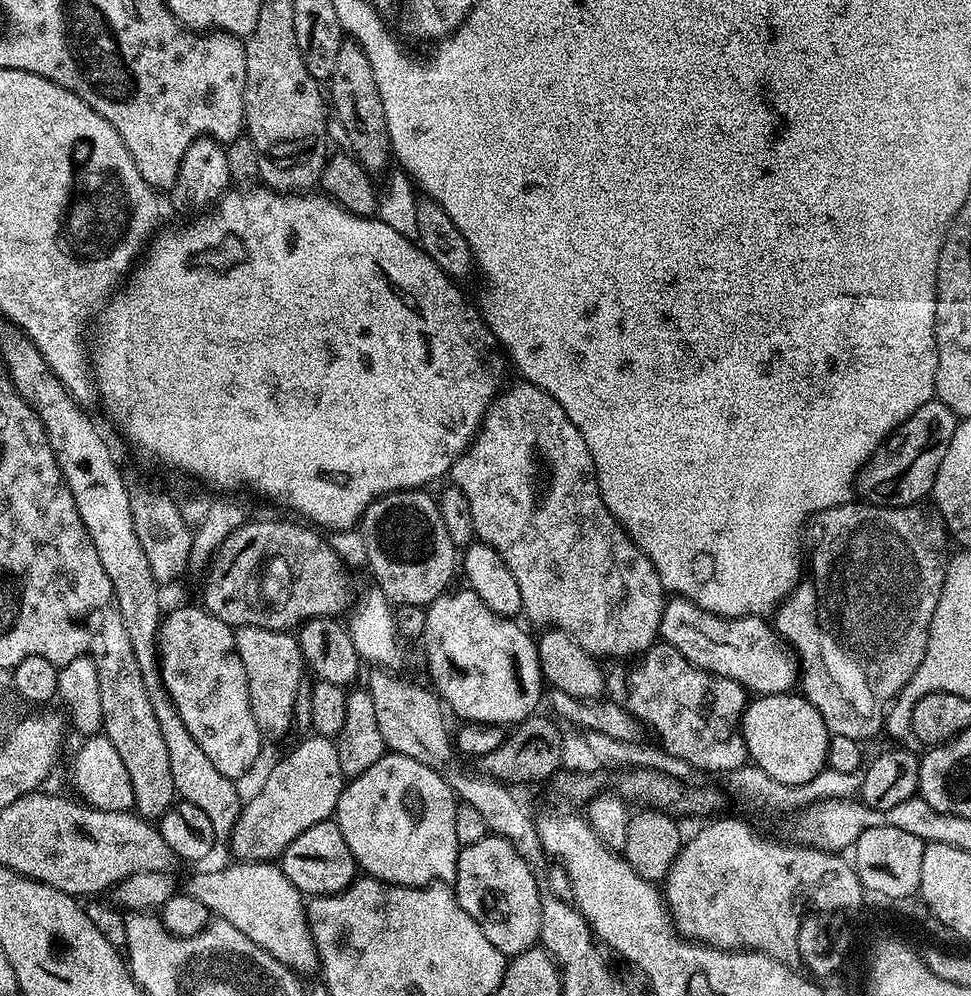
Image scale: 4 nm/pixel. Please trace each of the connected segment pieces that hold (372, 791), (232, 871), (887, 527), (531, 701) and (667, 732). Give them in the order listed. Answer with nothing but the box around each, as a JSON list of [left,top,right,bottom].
[[334,752,461,888],[187,862,320,972],[774,502,950,742],[422,590,546,726],[606,642,750,772]]

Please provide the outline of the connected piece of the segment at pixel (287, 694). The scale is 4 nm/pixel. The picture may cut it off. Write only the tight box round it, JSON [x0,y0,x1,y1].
[235,626,306,738]

